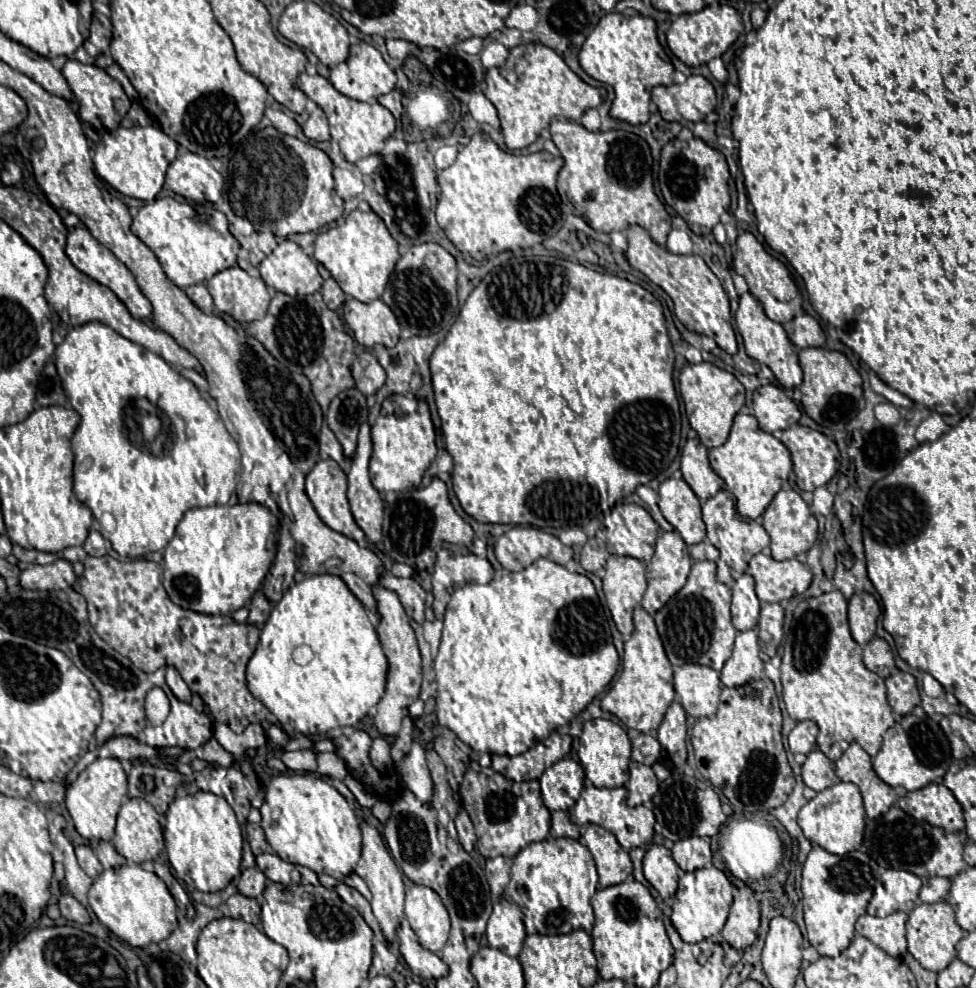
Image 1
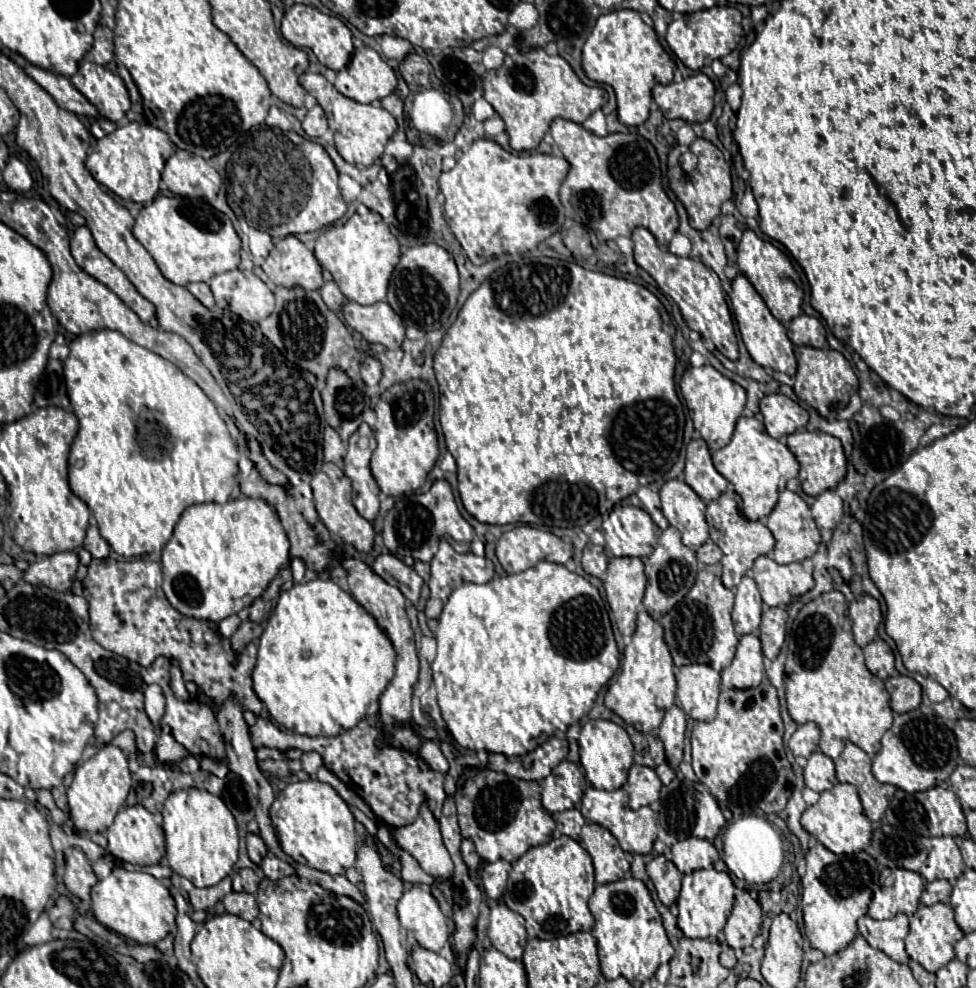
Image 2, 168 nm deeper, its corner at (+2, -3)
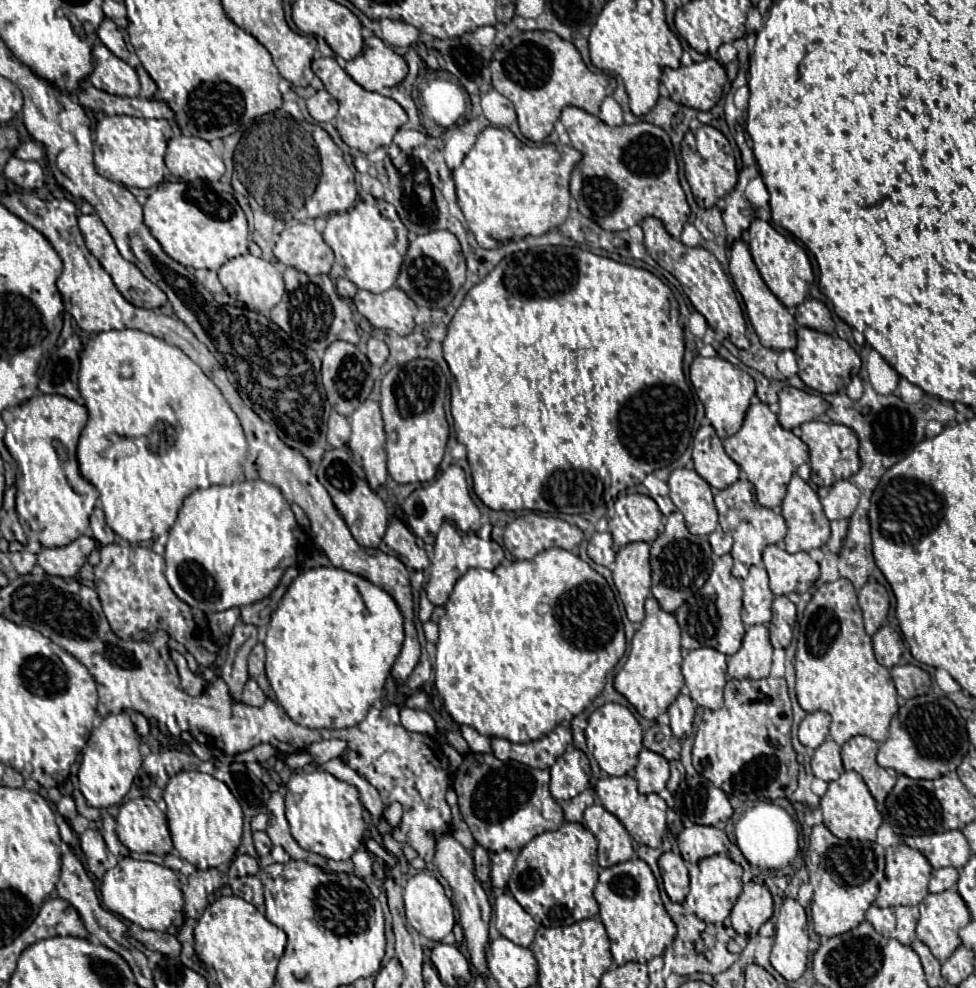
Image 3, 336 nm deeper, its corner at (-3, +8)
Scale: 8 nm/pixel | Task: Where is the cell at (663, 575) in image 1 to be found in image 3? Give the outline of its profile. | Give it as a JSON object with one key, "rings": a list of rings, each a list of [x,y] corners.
{"rings":[[[673,512],[665,522],[663,534],[659,534],[659,538],[651,544],[651,568],[653,568],[651,592],[665,612],[675,612],[689,596],[693,596],[705,584],[709,570],[713,566],[711,556],[713,554],[709,542],[689,534],[683,514]]]}

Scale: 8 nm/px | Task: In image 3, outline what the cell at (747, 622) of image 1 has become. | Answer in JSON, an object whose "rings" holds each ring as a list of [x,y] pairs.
{"rings":[[[751,566],[749,576],[743,578],[743,612],[741,618],[747,626],[767,624],[771,620],[773,592],[769,590],[767,572],[761,566]]]}

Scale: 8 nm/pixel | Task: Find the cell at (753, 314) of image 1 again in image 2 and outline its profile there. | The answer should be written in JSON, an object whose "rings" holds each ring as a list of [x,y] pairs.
{"rings":[[[742,273],[732,279],[730,301],[732,301],[732,307],[734,307],[734,317],[738,321],[742,341],[744,341],[750,357],[766,369],[780,371],[780,373],[786,373],[786,375],[794,377],[796,375],[796,357],[794,357],[794,351],[792,351],[792,341],[786,335],[786,327],[770,313],[764,299],[758,295],[758,291],[752,287],[752,283]]]}

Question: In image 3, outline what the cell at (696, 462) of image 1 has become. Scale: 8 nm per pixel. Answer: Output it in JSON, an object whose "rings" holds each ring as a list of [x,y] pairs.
{"rings":[[[701,426],[693,440],[695,472],[713,488],[721,490],[739,478],[739,466],[725,454],[713,426]]]}

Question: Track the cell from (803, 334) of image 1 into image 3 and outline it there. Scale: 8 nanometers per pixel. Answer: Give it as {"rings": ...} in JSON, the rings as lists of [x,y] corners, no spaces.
{"rings":[[[809,298],[809,300],[805,300],[803,304],[797,306],[795,320],[797,320],[799,326],[807,326],[807,328],[819,330],[823,334],[835,332],[835,324],[833,324],[829,308],[823,302],[813,300],[813,298]]]}

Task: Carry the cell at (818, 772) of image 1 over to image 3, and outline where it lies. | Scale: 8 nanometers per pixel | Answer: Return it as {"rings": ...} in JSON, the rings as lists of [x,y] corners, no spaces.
{"rings":[[[825,740],[813,754],[811,758],[811,768],[813,774],[825,782],[837,780],[843,774],[843,764],[841,764],[841,746],[833,740]]]}

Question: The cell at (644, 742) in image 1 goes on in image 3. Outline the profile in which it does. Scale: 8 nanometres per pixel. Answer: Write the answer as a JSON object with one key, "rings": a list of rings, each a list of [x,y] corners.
{"rings":[[[653,724],[651,728],[647,728],[643,732],[643,746],[651,752],[657,752],[657,754],[665,756],[667,760],[679,760],[681,742],[677,738],[673,738],[669,726]]]}

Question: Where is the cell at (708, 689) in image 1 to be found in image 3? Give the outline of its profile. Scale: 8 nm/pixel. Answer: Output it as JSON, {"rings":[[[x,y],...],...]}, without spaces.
{"rings":[[[697,648],[685,652],[681,671],[689,696],[703,708],[719,710],[723,706],[725,688],[725,656],[713,648]]]}

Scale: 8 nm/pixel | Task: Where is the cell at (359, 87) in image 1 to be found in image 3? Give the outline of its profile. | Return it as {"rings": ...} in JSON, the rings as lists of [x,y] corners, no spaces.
{"rings":[[[371,36],[363,46],[363,54],[347,62],[345,72],[365,90],[381,92],[383,88],[397,86],[407,76],[407,64],[383,40]]]}

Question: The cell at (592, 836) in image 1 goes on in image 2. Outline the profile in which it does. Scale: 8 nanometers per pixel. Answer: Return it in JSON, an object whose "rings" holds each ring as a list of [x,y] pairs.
{"rings":[[[586,823],[580,833],[580,841],[590,853],[596,869],[596,883],[612,883],[622,879],[630,871],[630,863],[624,857],[616,837],[602,825]]]}

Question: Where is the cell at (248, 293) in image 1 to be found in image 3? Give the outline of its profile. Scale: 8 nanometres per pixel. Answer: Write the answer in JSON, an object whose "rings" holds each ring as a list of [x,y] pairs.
{"rings":[[[251,254],[231,258],[227,264],[223,264],[219,268],[217,274],[219,274],[223,288],[227,290],[227,294],[231,298],[241,300],[249,310],[255,310],[255,312],[261,312],[261,314],[267,314],[275,304],[279,304],[279,300],[285,294],[283,276],[279,274],[279,270],[271,262],[257,258],[257,256],[251,256]]]}

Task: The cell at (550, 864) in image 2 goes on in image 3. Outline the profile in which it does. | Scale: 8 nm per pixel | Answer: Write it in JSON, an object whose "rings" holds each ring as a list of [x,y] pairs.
{"rings":[[[565,822],[559,830],[535,836],[517,856],[509,892],[543,926],[569,926],[585,918],[595,918],[599,906],[593,898],[597,884],[597,840],[581,824]]]}

